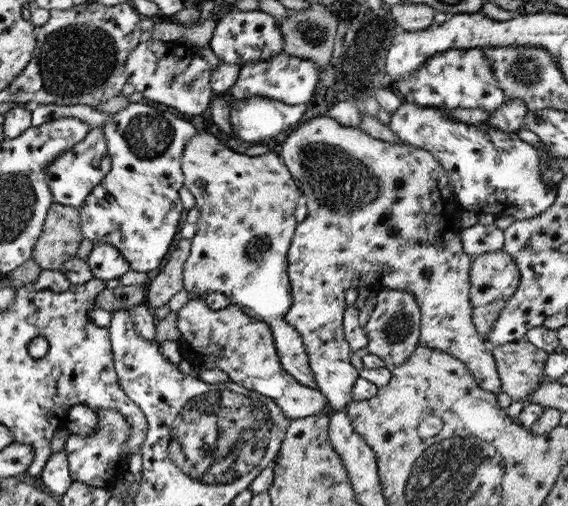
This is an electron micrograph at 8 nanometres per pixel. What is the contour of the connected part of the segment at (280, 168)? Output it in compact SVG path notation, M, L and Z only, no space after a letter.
M208 131L195 133L186 142L180 169L184 176L182 185L189 190L195 200L194 206L199 210L199 218L194 223L196 232L189 241L190 250L183 262L182 290L204 295L219 292L227 296L230 304L237 306L243 314L264 322L272 334L280 368L299 384L316 388L301 337L284 319L292 302L286 274L286 255L296 227L293 210L301 194L298 183L276 151L248 156L226 147Z

